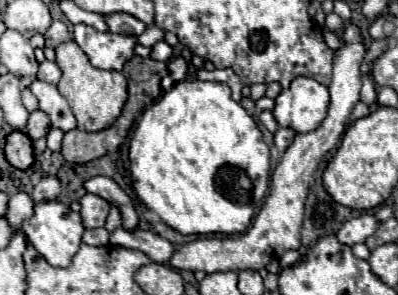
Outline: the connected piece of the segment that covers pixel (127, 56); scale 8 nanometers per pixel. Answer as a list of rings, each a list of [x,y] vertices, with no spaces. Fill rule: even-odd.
[[[77,24],[73,28],[73,40],[89,56],[95,68],[117,72],[121,72],[125,62],[133,58],[137,46],[137,36],[99,32],[85,24]]]

